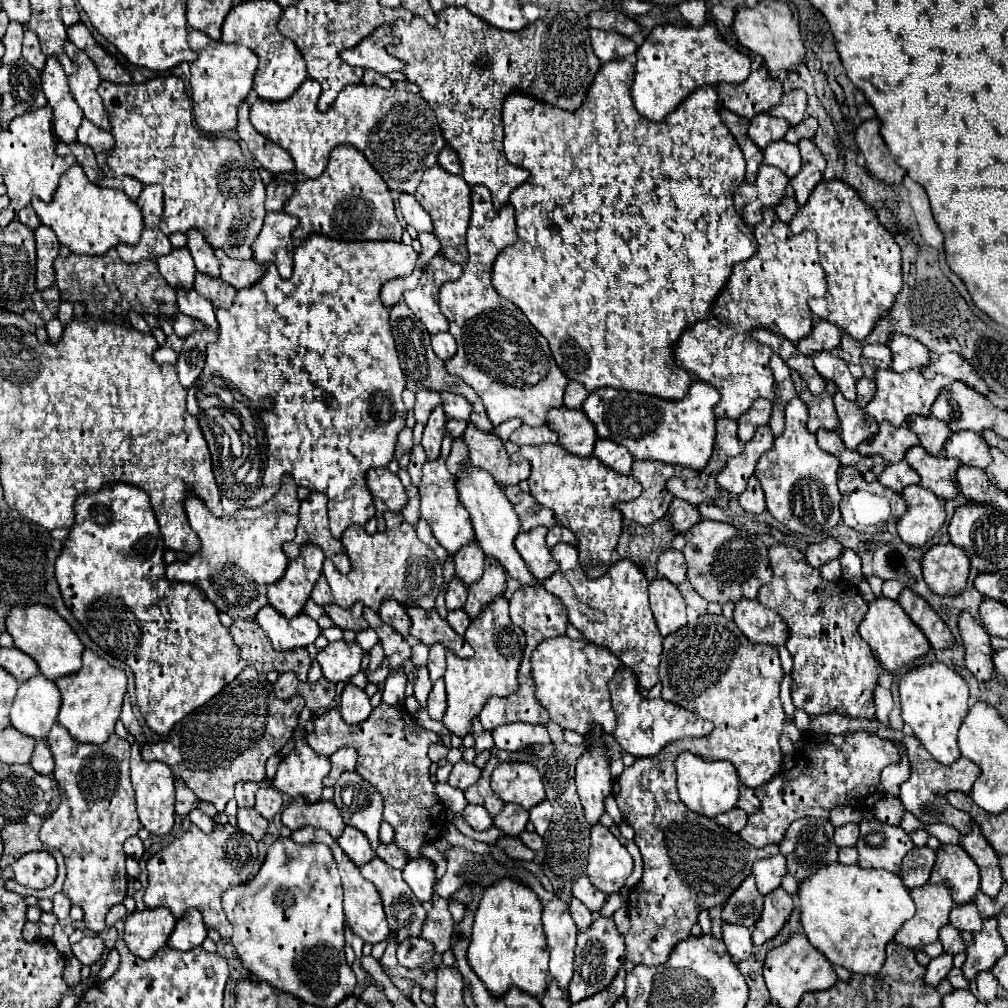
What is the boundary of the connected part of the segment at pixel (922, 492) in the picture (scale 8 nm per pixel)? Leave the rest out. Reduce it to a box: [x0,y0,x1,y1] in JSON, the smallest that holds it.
[896,486,946,546]

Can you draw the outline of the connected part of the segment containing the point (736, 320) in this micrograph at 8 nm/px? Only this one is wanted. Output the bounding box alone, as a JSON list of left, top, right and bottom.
[674,208,826,420]

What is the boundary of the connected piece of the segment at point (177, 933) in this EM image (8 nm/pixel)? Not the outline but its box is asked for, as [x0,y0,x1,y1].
[168,910,208,950]

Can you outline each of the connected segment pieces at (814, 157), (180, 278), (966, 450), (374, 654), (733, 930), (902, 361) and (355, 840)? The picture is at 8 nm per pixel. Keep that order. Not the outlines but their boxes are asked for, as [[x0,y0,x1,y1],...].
[[790,140,826,206],[156,248,194,290],[944,430,992,470],[368,644,384,670],[722,924,752,962],[888,334,930,372],[338,826,376,868]]

